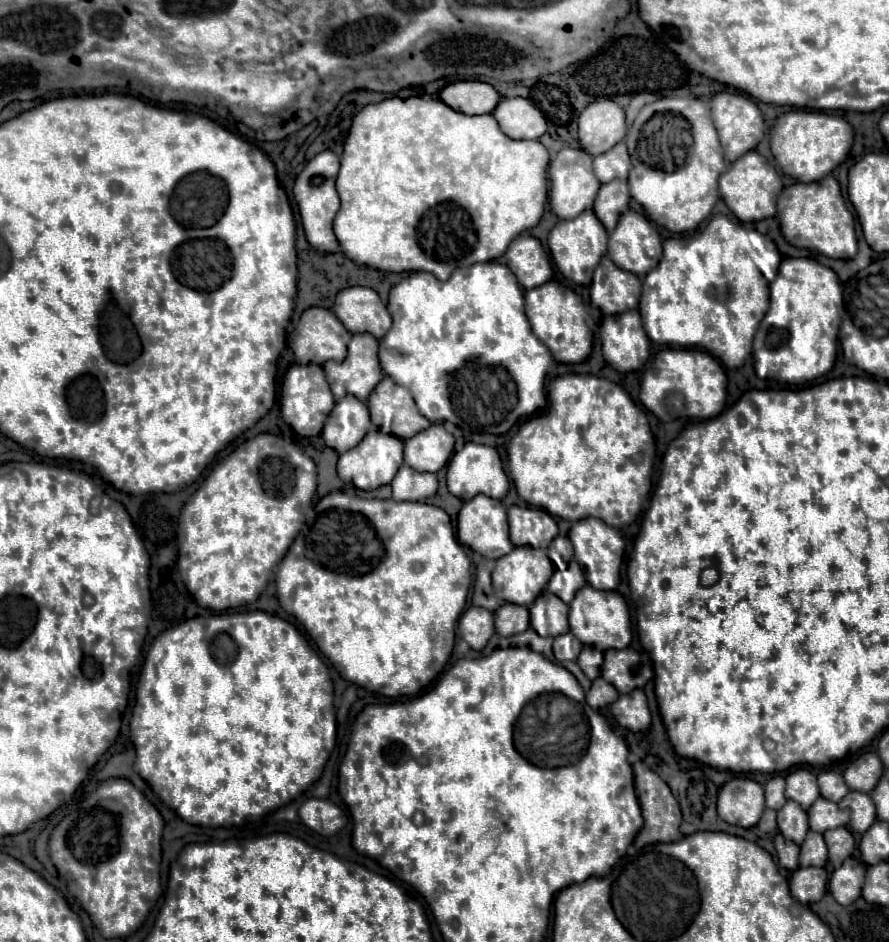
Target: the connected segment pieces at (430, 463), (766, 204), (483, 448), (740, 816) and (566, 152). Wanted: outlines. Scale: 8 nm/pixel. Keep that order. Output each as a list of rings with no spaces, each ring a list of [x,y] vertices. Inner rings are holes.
[[[434,423],[424,433],[404,441],[404,461],[412,469],[436,473],[440,471],[454,449],[454,437],[444,429],[442,423]]]
[[[748,151],[744,157],[734,161],[730,169],[720,177],[718,185],[724,203],[740,221],[756,223],[766,217],[774,217],[776,197],[782,191],[782,179],[776,173],[776,169],[758,151]]]
[[[466,443],[460,451],[452,455],[446,471],[446,485],[448,485],[448,491],[462,501],[476,497],[478,493],[484,493],[492,499],[504,499],[510,487],[496,449],[488,445],[478,445],[478,443]]]
[[[732,779],[718,793],[718,815],[730,825],[754,827],[764,811],[764,789],[752,779]]]
[[[564,147],[558,151],[554,161],[550,163],[550,207],[560,219],[578,217],[584,209],[592,207],[596,193],[600,189],[600,181],[592,171],[592,155],[584,153],[584,149]]]

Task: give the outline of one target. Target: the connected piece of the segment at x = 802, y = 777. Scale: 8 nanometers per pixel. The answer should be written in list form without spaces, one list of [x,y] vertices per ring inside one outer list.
[[[796,769],[786,777],[786,797],[796,801],[804,811],[820,797],[816,777],[806,769]]]

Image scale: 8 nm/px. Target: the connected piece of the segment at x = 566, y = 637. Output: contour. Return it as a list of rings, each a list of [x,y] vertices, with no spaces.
[[[564,633],[554,639],[554,657],[556,661],[566,661],[566,659],[576,659],[580,655],[582,643],[576,641],[572,633]]]

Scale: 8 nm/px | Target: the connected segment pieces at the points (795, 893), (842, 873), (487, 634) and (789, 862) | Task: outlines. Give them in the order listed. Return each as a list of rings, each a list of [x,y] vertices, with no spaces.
[[[798,867],[790,879],[790,893],[800,903],[820,901],[826,891],[828,873],[822,867]]]
[[[848,857],[842,867],[832,873],[830,893],[840,905],[850,905],[860,897],[860,889],[864,885],[864,871],[866,869],[856,859]]]
[[[470,607],[458,621],[458,633],[474,651],[482,651],[494,635],[494,615],[488,609]]]
[[[780,833],[774,837],[774,847],[778,853],[778,863],[780,867],[794,871],[798,867],[798,845],[794,841],[788,841],[786,837],[782,837]]]

